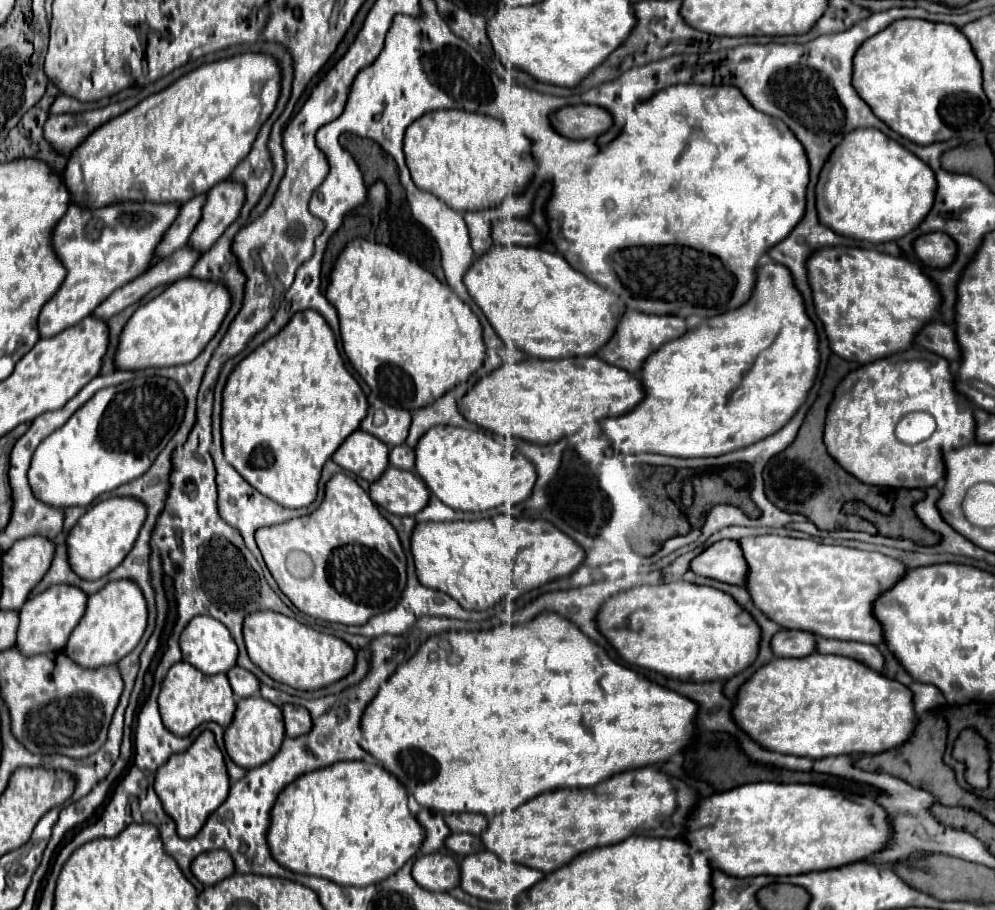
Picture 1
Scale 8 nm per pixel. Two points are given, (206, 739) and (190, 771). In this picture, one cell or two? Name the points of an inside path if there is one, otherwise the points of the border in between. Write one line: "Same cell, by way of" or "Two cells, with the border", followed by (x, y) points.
Same cell, by way of (197, 751), (201, 764)

